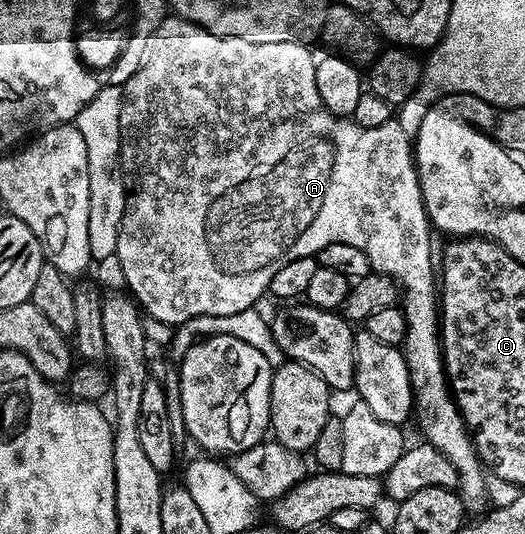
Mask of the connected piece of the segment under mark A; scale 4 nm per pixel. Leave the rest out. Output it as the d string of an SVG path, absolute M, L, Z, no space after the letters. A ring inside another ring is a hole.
M178 17L165 18L161 25L157 25L155 34L147 38L147 52L141 61L141 69L137 69L137 73L133 73L133 77L129 77L129 81L122 86L119 162L125 176L127 200L117 233L115 255L121 259L126 290L150 318L178 325L189 321L195 315L228 315L255 307L258 299L263 294L268 294L273 273L277 273L281 265L289 265L289 261L297 261L297 257L316 256L333 242L345 242L346 245L363 250L370 263L370 270L380 275L388 275L403 290L401 306L407 322L405 354L407 368L411 374L411 389L415 393L417 419L419 415L419 423L423 426L422 438L432 443L441 453L445 453L449 461L453 461L453 469L457 469L459 478L457 490L464 504L468 508L479 507L484 505L487 498L488 472L449 386L441 346L441 303L437 298L437 271L436 268L435 271L431 268L433 228L427 218L427 210L423 208L419 174L415 172L412 136L407 135L405 129L401 129L399 120L395 117L385 121L385 125L377 125L377 129L365 129L350 117L329 113L329 109L325 109L321 101L321 93L317 93L316 60L311 59L311 50L308 44L293 41L254 43L232 35L211 35L204 27Z

